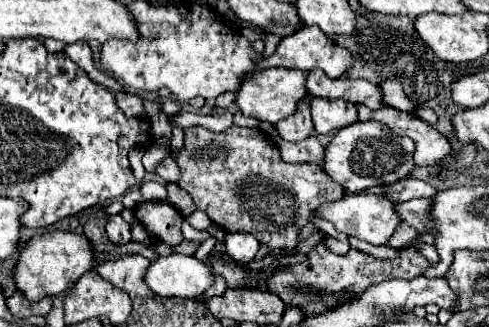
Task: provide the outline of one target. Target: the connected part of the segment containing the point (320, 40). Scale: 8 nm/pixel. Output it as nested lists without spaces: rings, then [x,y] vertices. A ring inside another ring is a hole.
[[[302,27],[294,35],[284,37],[278,43],[278,49],[270,57],[262,57],[258,61],[258,69],[268,69],[268,67],[286,67],[286,69],[302,69],[302,71],[312,71],[312,69],[322,69],[328,77],[336,79],[340,77],[348,65],[352,63],[352,55],[344,49],[338,47],[330,37],[326,37],[320,27]]]

